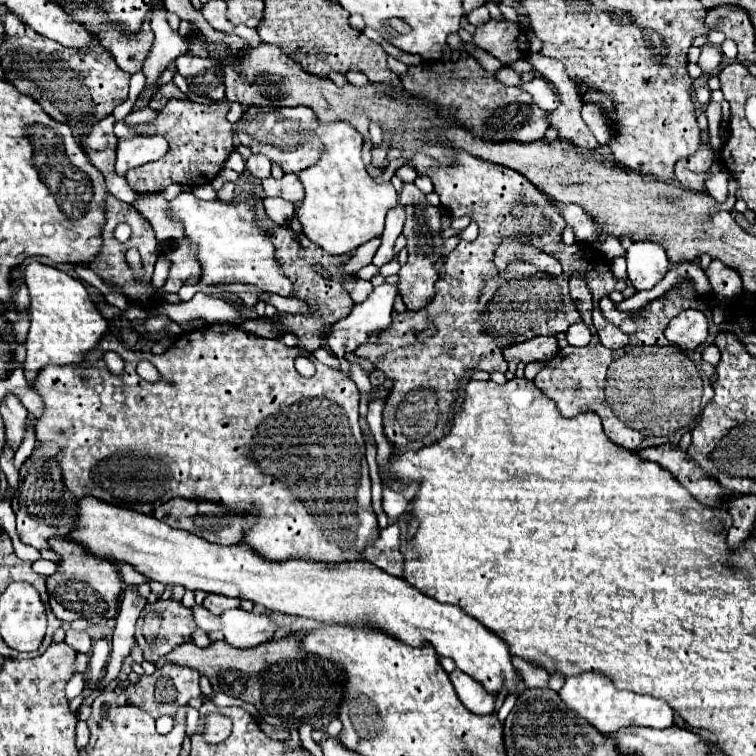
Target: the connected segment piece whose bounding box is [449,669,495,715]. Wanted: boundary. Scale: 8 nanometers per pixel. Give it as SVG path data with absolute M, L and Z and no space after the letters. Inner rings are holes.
M455 669L449 673L451 683L457 691L457 697L461 699L461 703L473 711L475 715L489 715L495 709L495 695L487 693L483 689L481 683L477 683L475 679L471 679L469 675L465 675L463 671Z

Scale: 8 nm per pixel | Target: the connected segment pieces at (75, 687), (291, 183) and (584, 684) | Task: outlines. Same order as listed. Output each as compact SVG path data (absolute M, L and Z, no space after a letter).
M83 673L75 674L66 685L66 697L72 700L79 696L83 687L86 687L86 676Z
M283 175L281 179L269 177L269 179L263 179L261 185L263 185L263 191L267 197L281 197L291 203L303 199L303 187L301 187L301 181L297 179L297 175Z
M579 673L575 677L565 677L565 685L559 691L559 697L565 701L565 705L577 711L577 715L585 717L601 733L613 733L619 727L629 725L665 729L675 723L675 711L663 699L655 699L651 695L639 695L633 691L619 691L601 673Z

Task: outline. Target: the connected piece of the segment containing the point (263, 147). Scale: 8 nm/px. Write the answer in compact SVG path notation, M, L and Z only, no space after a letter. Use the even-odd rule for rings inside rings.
M251 105L245 109L243 117L235 123L237 137L241 145L249 147L255 155L265 155L271 163L277 163L283 173L299 173L311 167L323 151L321 141L315 135L317 117L309 107L283 107L283 109L265 109Z

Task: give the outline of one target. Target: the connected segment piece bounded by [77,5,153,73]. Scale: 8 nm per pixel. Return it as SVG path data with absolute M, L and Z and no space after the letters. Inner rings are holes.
M91 5L87 11L87 17L77 17L77 21L81 23L91 23L87 25L91 31L99 31L103 37L103 45L115 55L117 65L129 73L137 73L141 71L151 47L153 47L153 31L149 27L149 19L147 19L147 27L141 27L141 31L137 35L121 35L119 31L109 29L107 25L101 25L101 15L95 11L95 7Z

